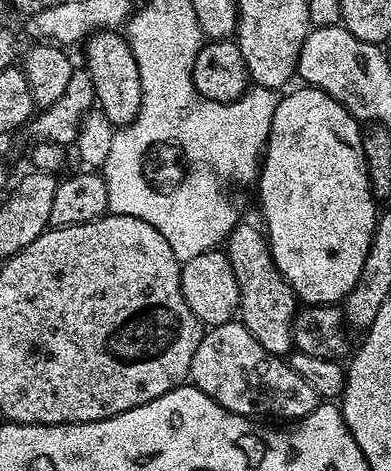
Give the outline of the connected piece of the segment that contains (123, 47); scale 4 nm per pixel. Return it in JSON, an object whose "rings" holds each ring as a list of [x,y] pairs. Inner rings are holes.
{"rings":[[[102,30],[84,41],[84,48],[83,68],[95,86],[95,104],[99,112],[114,126],[130,124],[139,114],[143,86],[139,82],[139,66],[128,39],[120,31]]]}

